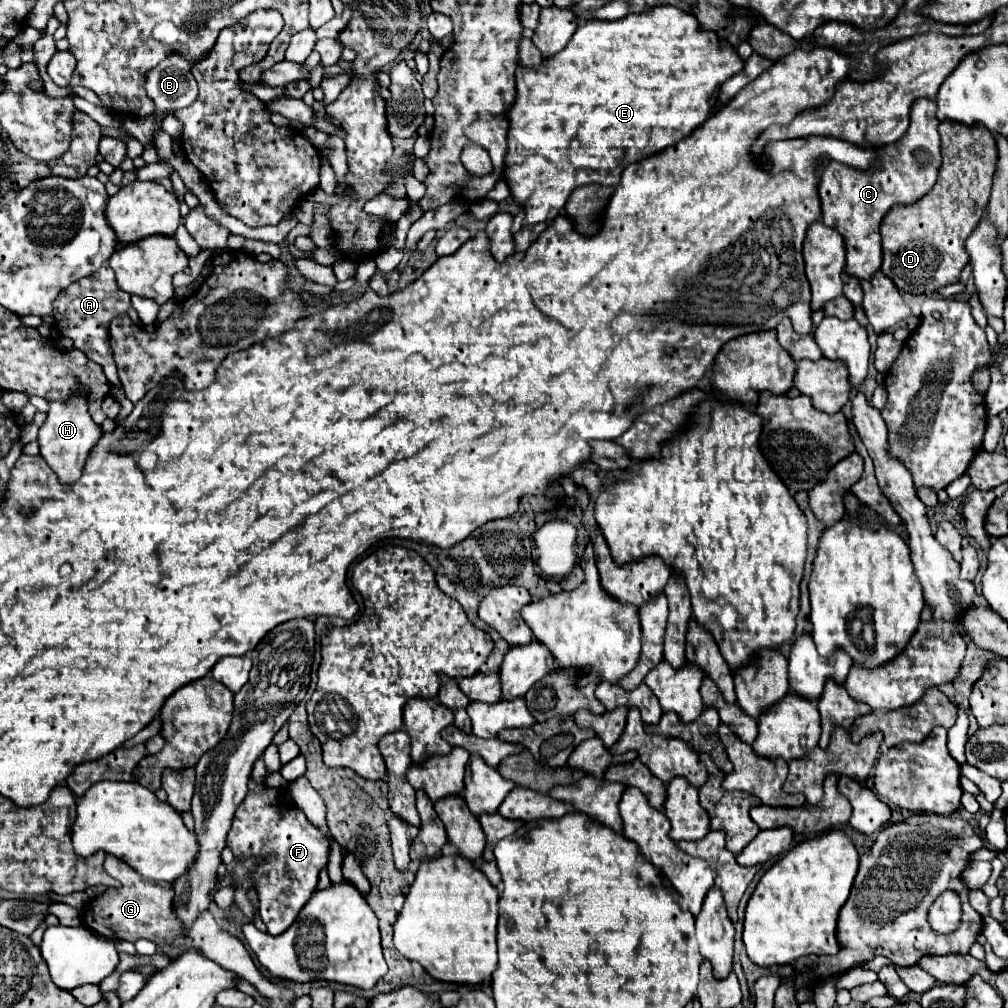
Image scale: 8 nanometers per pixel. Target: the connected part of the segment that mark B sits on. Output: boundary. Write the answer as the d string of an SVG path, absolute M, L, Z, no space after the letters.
M179 54L167 56L161 64L149 70L145 90L155 104L157 124L167 114L191 106L197 98L197 82L191 74L191 62Z

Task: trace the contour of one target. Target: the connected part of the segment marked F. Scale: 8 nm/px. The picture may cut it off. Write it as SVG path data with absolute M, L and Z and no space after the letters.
M249 782L249 794L233 816L233 826L227 834L227 846L235 856L259 854L265 860L253 872L259 894L259 916L267 924L271 936L285 932L299 910L317 888L321 868L327 866L329 842L297 808L279 808L279 792L267 786Z

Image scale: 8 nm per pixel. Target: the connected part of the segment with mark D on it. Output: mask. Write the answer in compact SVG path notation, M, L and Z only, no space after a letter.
M941 122L941 156L943 164L939 168L937 184L917 202L913 204L899 204L893 206L881 222L881 236L883 236L883 274L889 276L895 286L905 294L927 294L935 292L941 286L955 284L961 280L961 270L969 262L969 254L965 252L965 240L977 228L979 220L985 216L985 206L991 194L991 178L995 172L997 162L997 148L995 138L985 126L961 126L959 122Z

